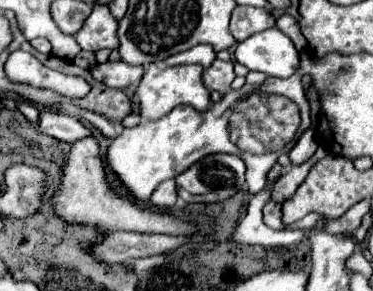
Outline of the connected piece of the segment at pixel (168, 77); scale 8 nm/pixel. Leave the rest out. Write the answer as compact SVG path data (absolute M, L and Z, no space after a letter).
M150 65L146 69L140 85L136 87L132 103L134 103L134 107L138 107L138 115L142 119L150 121L150 119L160 119L160 117L168 115L180 103L194 107L198 113L204 113L212 101L210 101L208 89L202 85L202 67L200 65L180 65L180 67L164 67L164 69Z

